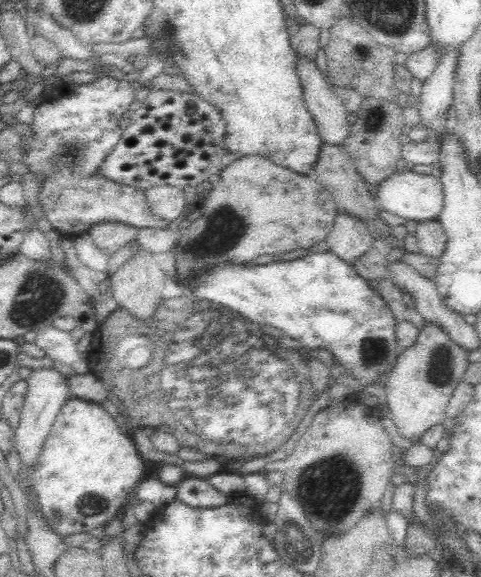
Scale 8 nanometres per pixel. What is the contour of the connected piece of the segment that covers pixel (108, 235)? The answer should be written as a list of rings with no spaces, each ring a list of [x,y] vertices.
[[[104,221],[96,223],[88,229],[87,233],[92,237],[93,242],[105,254],[110,256],[120,247],[124,247],[128,241],[135,239],[138,228],[125,223],[116,223],[115,221]]]

